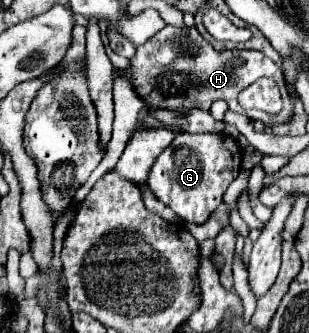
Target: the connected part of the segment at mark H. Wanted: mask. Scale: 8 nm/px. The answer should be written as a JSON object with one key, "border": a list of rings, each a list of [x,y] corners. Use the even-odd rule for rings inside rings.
{"border":[[[164,26],[154,38],[150,38],[146,44],[136,48],[136,54],[130,60],[128,70],[118,70],[122,76],[126,76],[134,88],[134,92],[150,106],[150,108],[204,108],[208,110],[214,100],[226,100],[232,112],[246,114],[252,121],[259,120],[266,126],[273,123],[283,124],[290,122],[292,118],[292,104],[288,98],[288,91],[284,76],[280,68],[266,58],[262,52],[256,50],[214,50],[194,28],[188,30],[188,26]],[[268,76],[276,80],[283,96],[283,108],[280,114],[258,115],[257,110],[242,110],[238,104],[238,94],[258,78]],[[190,86],[196,88],[190,98],[184,98],[184,90]]]}

